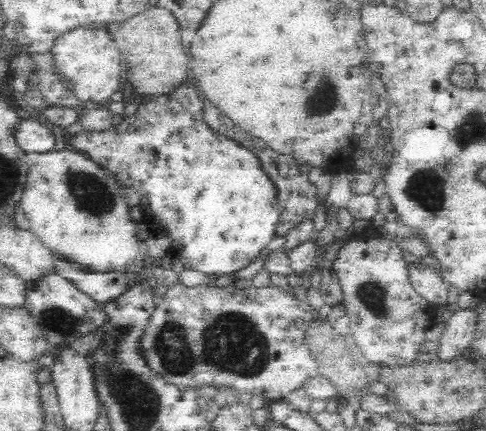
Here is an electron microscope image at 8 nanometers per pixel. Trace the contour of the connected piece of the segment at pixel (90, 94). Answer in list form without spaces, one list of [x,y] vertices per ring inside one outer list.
[[[74,28],[55,40],[52,46],[56,72],[72,89],[78,101],[101,103],[109,106],[110,96],[118,90],[121,68],[124,66],[117,46],[105,30]]]

